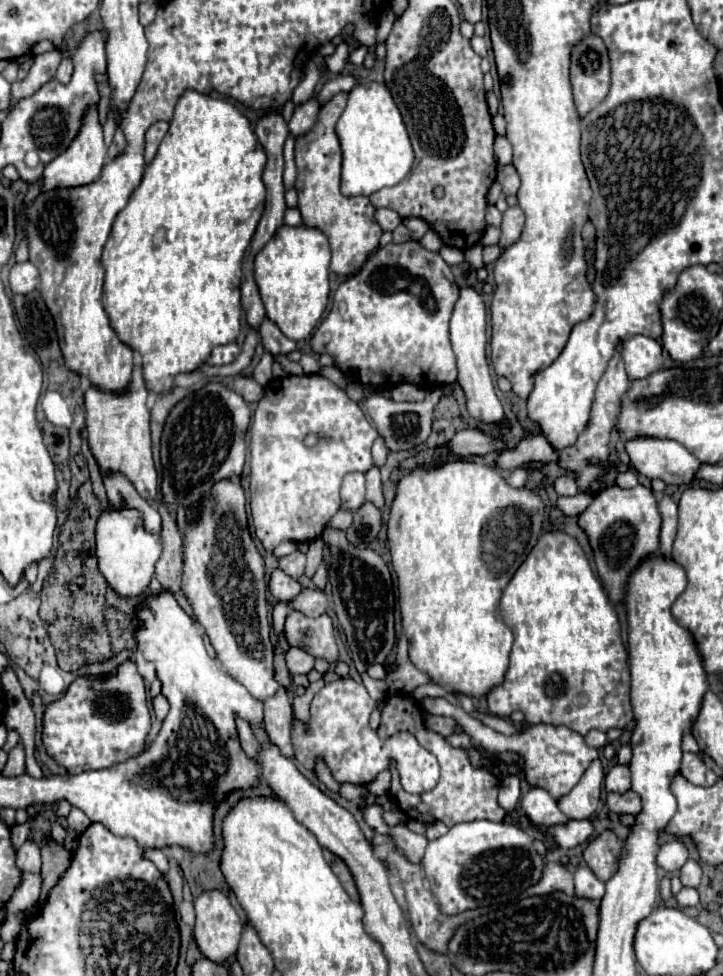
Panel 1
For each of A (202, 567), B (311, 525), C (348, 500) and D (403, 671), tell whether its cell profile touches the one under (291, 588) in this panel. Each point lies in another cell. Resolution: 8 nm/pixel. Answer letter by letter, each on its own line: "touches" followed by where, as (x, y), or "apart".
A: touches (267, 583)
B: apart
C: apart
D: apart

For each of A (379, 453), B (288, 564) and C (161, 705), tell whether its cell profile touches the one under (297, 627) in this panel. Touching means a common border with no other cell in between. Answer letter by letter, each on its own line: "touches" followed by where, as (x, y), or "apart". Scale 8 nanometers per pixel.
A: apart
B: apart
C: apart

